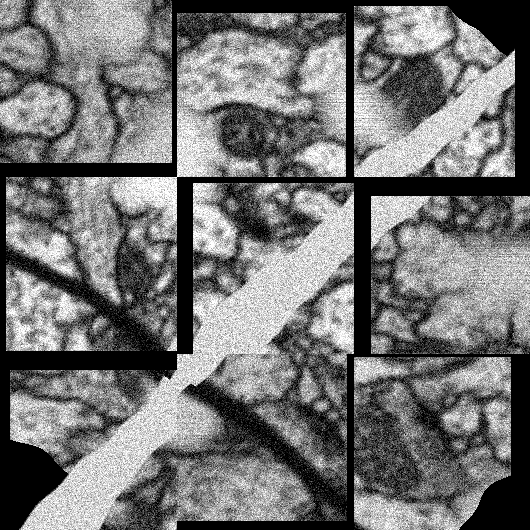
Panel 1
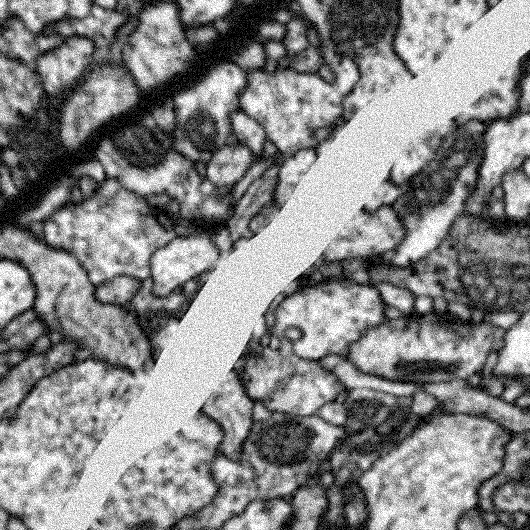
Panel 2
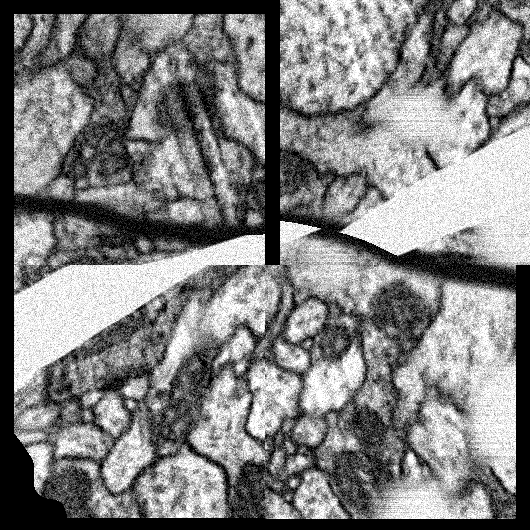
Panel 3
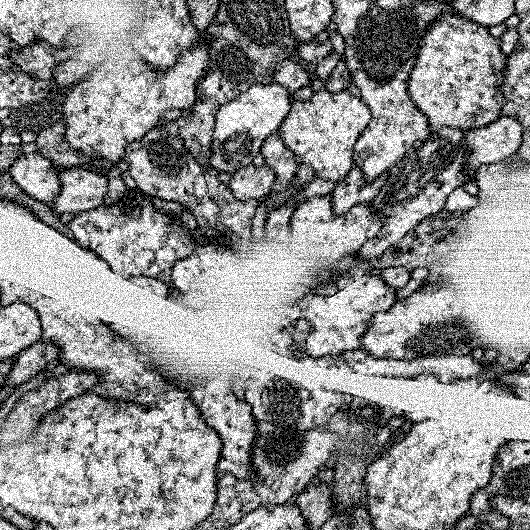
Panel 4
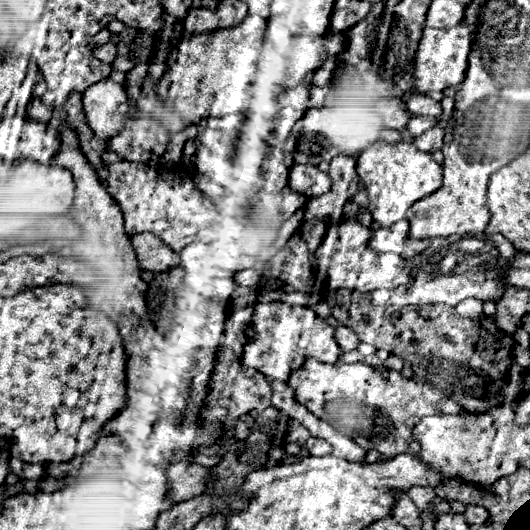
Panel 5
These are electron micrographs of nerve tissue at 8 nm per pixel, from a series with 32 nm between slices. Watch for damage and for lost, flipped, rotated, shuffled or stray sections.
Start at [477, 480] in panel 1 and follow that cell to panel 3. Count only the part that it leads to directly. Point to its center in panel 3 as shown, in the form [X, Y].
[69, 413]

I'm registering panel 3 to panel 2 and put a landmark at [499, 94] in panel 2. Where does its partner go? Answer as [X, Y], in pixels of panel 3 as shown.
[157, 491]

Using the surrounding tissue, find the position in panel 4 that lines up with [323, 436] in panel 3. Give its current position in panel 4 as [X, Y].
[277, 66]

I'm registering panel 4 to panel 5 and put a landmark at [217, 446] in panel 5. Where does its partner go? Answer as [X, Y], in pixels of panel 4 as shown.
[330, 454]

